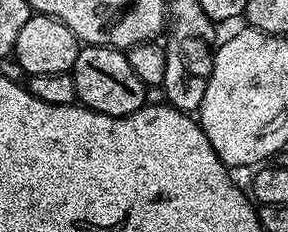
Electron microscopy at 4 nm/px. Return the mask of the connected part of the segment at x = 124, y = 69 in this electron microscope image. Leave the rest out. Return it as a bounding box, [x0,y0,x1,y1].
[70,45,148,117]

